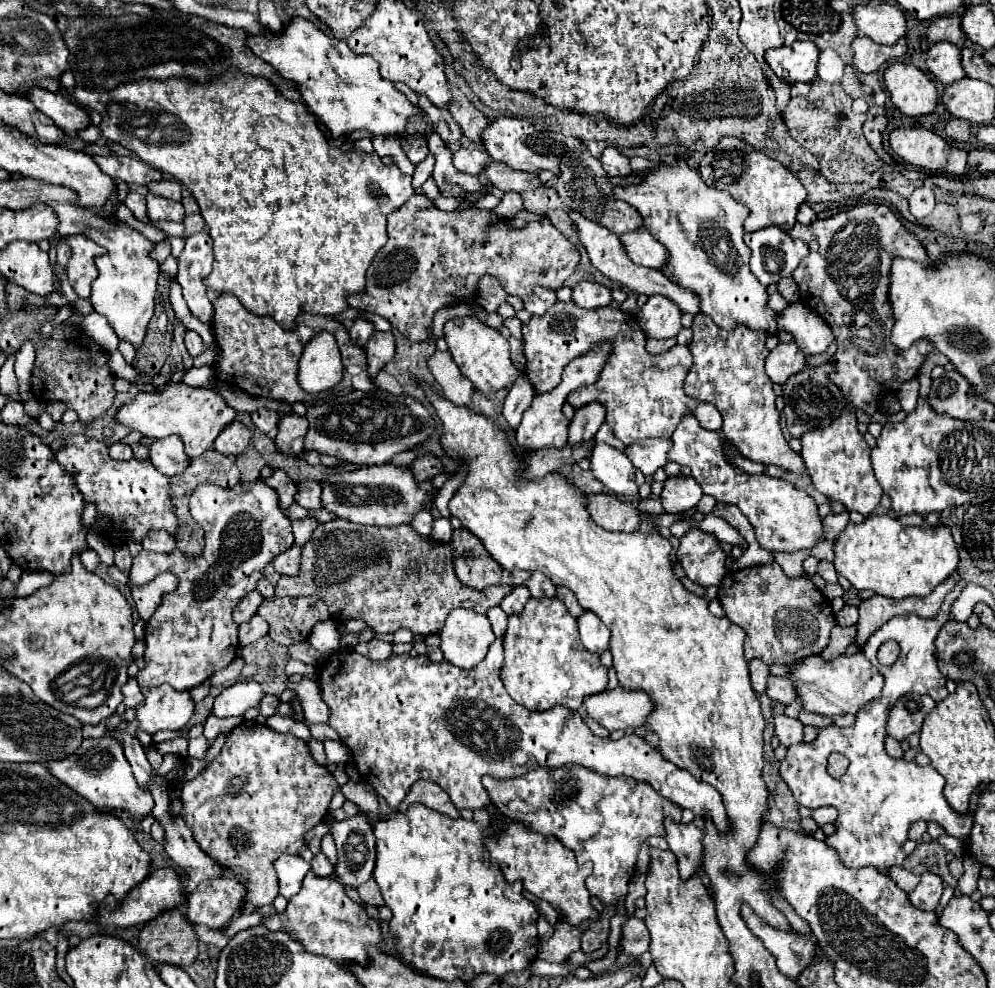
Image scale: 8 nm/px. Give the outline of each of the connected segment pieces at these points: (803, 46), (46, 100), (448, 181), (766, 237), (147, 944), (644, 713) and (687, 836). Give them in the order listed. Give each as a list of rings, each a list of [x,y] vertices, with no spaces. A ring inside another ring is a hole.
[[[797,40],[791,46],[767,50],[765,60],[773,68],[773,72],[789,84],[811,82],[817,76],[819,48],[809,40],[807,42]]]
[[[35,86],[29,100],[35,104],[37,110],[49,116],[69,138],[77,138],[77,132],[85,130],[91,124],[87,112],[75,104],[69,104],[61,94],[51,94]],[[75,122],[79,122],[79,126]]]
[[[431,134],[429,138],[431,138],[429,152],[435,156],[433,178],[443,196],[459,198],[459,196],[465,196],[467,192],[487,192],[489,190],[489,182],[485,180],[481,182],[477,176],[459,172],[453,166],[453,154],[451,150],[443,146],[443,140],[437,134]]]
[[[777,226],[745,234],[745,242],[753,250],[751,272],[765,286],[779,282],[779,278],[791,276],[801,258],[809,254],[805,242],[793,240]]]
[[[167,910],[147,922],[139,936],[139,948],[153,960],[173,966],[191,966],[199,956],[199,942],[193,924],[187,924],[179,910]]]
[[[617,686],[615,690],[585,698],[585,708],[587,714],[609,732],[631,730],[641,728],[647,722],[647,716],[653,712],[653,700],[643,690]]]
[[[693,822],[679,826],[665,826],[665,840],[669,842],[669,850],[677,856],[679,876],[681,880],[689,880],[703,862],[703,836]]]

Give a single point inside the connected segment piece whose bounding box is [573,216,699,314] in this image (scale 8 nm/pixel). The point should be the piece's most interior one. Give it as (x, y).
(602, 245)

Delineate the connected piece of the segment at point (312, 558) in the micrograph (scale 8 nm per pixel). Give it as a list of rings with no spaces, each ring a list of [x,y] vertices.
[[[333,520],[319,524],[313,538],[303,546],[301,570],[297,576],[281,576],[275,586],[275,596],[317,596],[321,598],[335,622],[361,618],[377,634],[395,632],[407,628],[413,634],[437,634],[441,632],[445,618],[455,608],[471,608],[485,614],[489,608],[499,606],[511,592],[511,586],[491,586],[491,590],[467,590],[459,584],[453,570],[451,544],[435,544],[429,538],[419,536],[409,526],[359,526],[349,520]]]

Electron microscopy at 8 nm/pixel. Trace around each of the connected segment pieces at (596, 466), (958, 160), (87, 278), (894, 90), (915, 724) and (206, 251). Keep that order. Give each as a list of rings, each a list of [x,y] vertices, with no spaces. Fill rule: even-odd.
[[[597,444],[591,454],[593,476],[617,496],[637,496],[635,468],[629,458],[609,444]]]
[[[897,128],[891,132],[889,136],[891,148],[909,164],[917,166],[917,168],[925,168],[931,174],[953,174],[953,176],[965,176],[969,174],[973,168],[967,166],[967,152],[963,148],[957,148],[953,144],[949,144],[947,140],[943,140],[941,136],[933,134],[931,130],[925,128]]]
[[[69,236],[69,244],[73,246],[73,256],[67,264],[67,274],[73,290],[79,298],[89,298],[91,282],[97,278],[95,258],[107,252],[93,240],[85,236]]]
[[[891,64],[885,70],[885,88],[891,94],[893,104],[907,116],[933,114],[939,102],[935,82],[917,66]]]
[[[905,694],[899,698],[887,716],[887,734],[895,740],[905,740],[909,734],[919,732],[923,718],[931,712],[935,702],[929,694]]]
[[[197,232],[185,240],[185,250],[181,252],[177,280],[183,288],[183,298],[189,304],[193,316],[209,324],[213,306],[207,298],[203,278],[211,272],[213,264],[213,242],[207,232]]]

